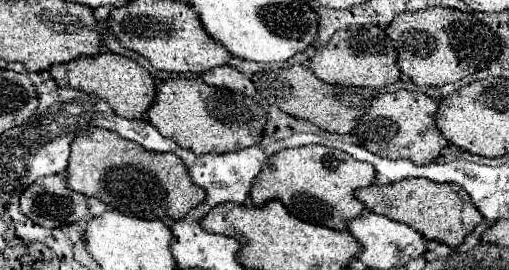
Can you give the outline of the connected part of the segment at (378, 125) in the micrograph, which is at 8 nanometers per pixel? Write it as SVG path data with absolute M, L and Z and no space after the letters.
M397 90L379 94L367 114L359 120L355 136L361 140L361 144L387 158L405 158L415 164L429 164L433 162L449 142L439 132L435 118L437 118L439 104L437 100L421 94L421 92L409 92L409 90Z

